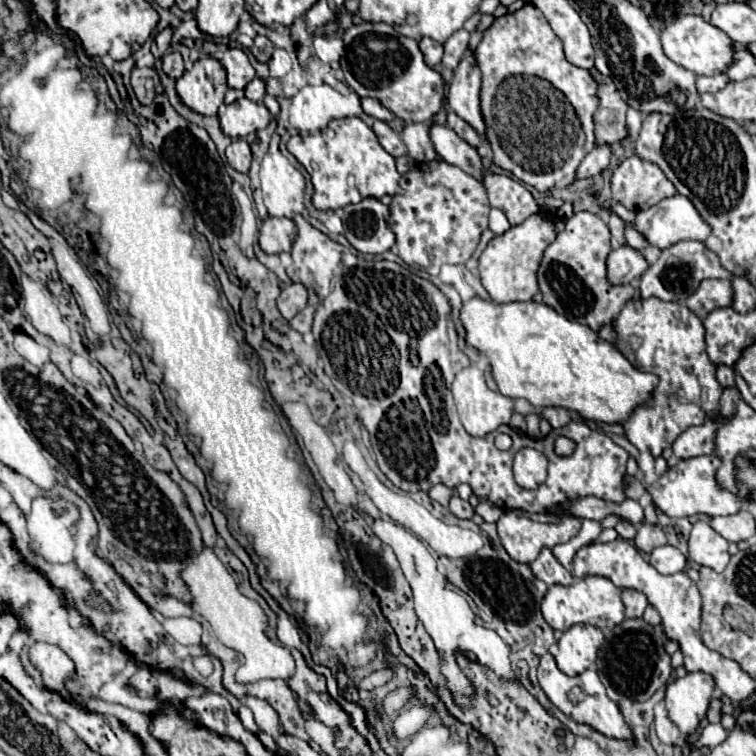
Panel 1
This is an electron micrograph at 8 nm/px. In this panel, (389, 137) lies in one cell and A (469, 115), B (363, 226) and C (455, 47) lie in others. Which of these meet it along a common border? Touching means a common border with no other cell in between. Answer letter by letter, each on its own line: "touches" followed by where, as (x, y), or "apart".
A: apart
B: apart
C: apart

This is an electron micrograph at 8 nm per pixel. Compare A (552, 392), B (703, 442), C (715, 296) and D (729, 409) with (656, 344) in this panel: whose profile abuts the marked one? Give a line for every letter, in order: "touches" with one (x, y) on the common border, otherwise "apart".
A: touches (639, 370)
B: touches (693, 425)
C: touches (693, 312)
D: touches (719, 401)

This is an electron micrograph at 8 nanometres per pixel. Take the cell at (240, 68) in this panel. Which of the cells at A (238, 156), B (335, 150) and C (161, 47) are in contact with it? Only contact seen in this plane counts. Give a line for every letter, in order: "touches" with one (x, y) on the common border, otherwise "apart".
A: apart
B: apart
C: apart

